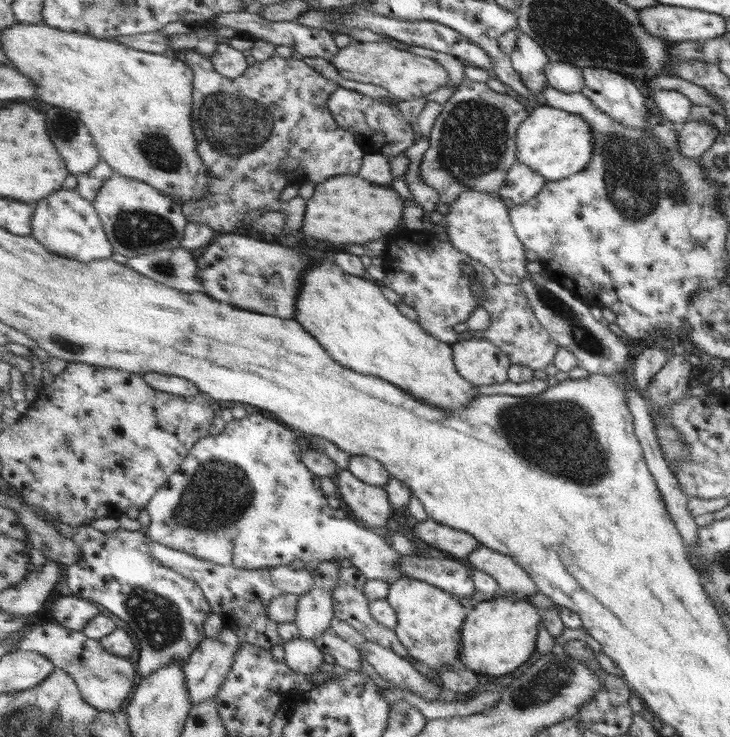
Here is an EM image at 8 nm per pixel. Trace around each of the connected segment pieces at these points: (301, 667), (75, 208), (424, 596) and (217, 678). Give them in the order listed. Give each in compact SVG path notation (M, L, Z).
M300 636L283 642L285 652L284 661L296 673L317 674L323 666L323 651L314 643Z
M77 188L59 189L55 194L37 201L34 204L33 227L33 238L47 246L47 250L63 254L65 258L93 262L114 256L114 244L107 236L98 211L92 202L78 193Z
M403 577L390 583L390 594L386 600L398 614L395 632L416 660L434 670L444 666L464 666L460 655L462 627L466 624L470 609L459 602L456 596L429 582Z
M225 627L218 636L206 637L206 640L185 662L184 671L187 688L193 705L202 704L202 702L218 696L218 692L222 689L227 675L235 664L235 655L241 648L240 642L238 634L232 628Z

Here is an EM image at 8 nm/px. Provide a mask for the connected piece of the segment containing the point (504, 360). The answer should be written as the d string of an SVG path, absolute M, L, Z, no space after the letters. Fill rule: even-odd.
M471 339L452 346L457 370L469 382L476 386L491 386L510 380L512 362L493 341Z

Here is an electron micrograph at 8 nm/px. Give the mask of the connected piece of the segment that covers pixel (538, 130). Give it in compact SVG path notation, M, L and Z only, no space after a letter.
M543 104L530 114L517 131L518 161L536 170L547 182L563 180L587 168L594 158L594 138L585 118Z

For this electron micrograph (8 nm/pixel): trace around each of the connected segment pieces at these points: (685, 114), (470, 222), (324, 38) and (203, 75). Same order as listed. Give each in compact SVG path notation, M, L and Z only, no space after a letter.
M656 90L650 94L650 101L665 119L679 127L689 119L689 109L692 104L680 92Z
M468 188L458 196L458 200L447 204L448 212L443 214L448 226L449 240L471 258L479 260L487 266L494 275L507 284L521 284L529 275L527 272L527 258L525 245L515 232L510 209L499 194L494 192L479 192Z
M241 11L235 13L225 13L213 20L202 22L201 26L205 27L217 23L220 27L227 27L238 34L252 36L254 39L265 40L276 46L287 46L294 52L299 53L305 59L322 58L331 63L331 58L335 54L339 54L340 50L335 44L336 32L326 29L311 29L303 26L296 21L273 22L269 21L261 14L249 14L249 12Z
M189 49L187 52L187 58L184 60L187 66L190 66L194 72L194 132L195 137L198 139L198 152L202 156L203 162L207 165L209 172L209 184L208 193L200 201L189 201L182 205L184 214L190 222L198 222L208 224L217 233L231 233L235 232L236 228L240 228L245 220L245 214L251 212L251 210L266 210L279 211L286 214L286 225L283 227L283 234L291 234L293 236L298 235L304 225L306 203L297 196L289 201L281 201L281 194L283 190L289 186L289 184L296 184L298 186L301 183L305 183L306 180L311 180L315 184L325 182L328 178L342 175L357 175L362 169L364 157L366 151L357 142L357 138L347 130L338 126L336 118L330 111L330 96L340 87L337 82L325 78L325 76L319 74L316 68L305 59L297 60L297 58L281 58L274 54L270 59L263 62L256 62L248 68L247 72L239 78L227 78L219 71L215 69L212 60L205 57L205 55Z

